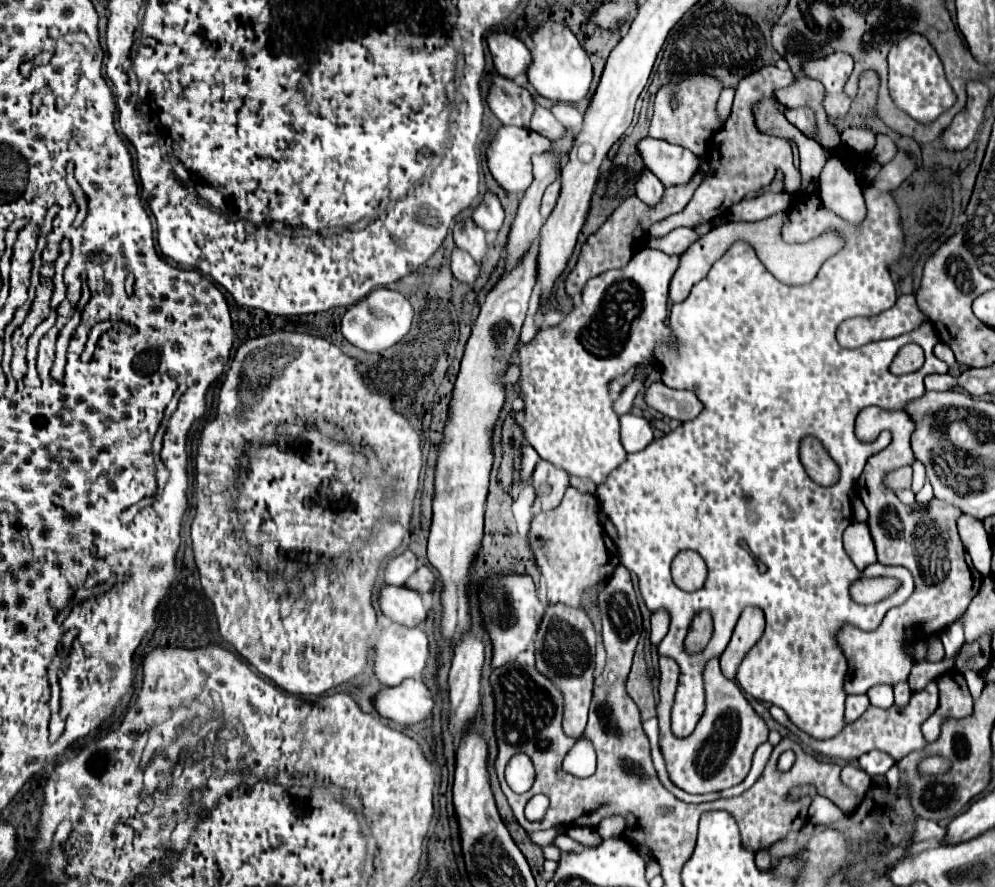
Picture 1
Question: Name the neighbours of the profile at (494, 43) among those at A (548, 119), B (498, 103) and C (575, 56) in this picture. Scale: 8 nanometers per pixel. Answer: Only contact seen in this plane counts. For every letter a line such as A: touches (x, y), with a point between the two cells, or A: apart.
A: apart
B: touches (504, 76)
C: touches (529, 62)

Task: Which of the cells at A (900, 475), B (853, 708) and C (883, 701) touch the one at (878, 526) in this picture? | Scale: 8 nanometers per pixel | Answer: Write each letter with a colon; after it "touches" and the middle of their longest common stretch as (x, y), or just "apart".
A: touches (893, 470)
B: touches (855, 694)
C: touches (879, 683)

